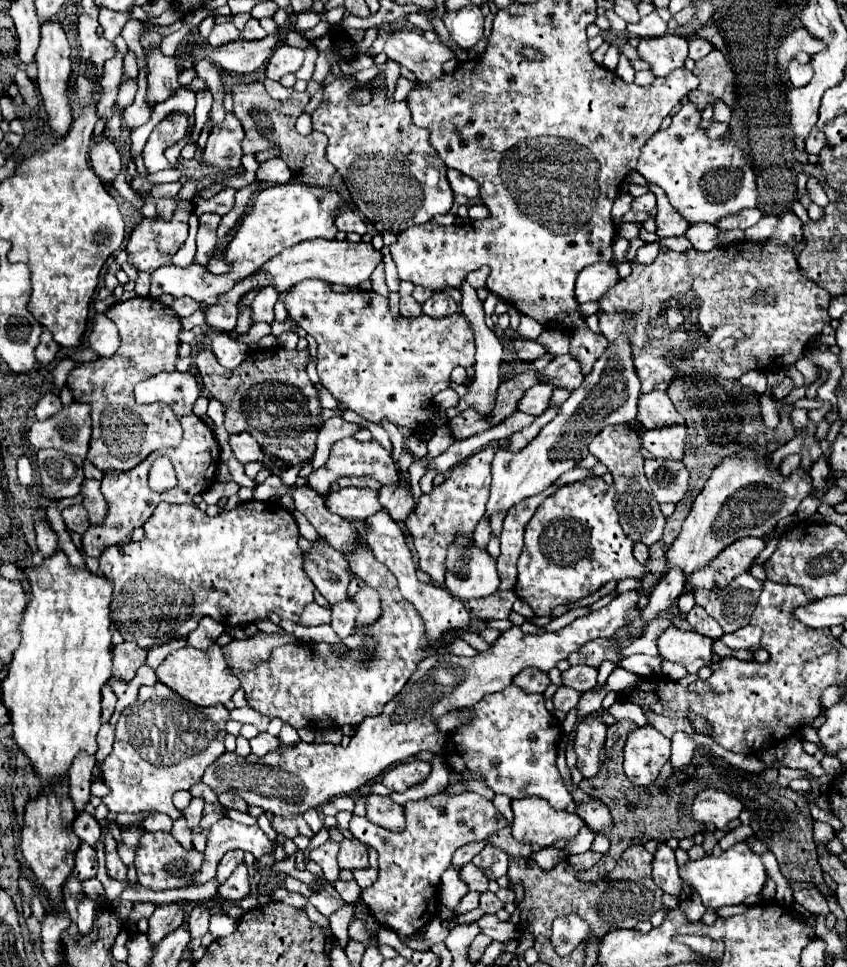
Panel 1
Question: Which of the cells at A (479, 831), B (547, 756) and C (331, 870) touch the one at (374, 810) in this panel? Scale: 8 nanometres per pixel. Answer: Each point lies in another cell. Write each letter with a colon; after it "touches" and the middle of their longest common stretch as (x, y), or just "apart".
A: touches (386, 827)
B: apart
C: apart

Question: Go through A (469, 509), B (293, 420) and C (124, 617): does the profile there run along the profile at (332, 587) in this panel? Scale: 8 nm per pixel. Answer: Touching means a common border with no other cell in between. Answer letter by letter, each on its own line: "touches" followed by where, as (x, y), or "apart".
A: apart
B: apart
C: touches (305, 571)

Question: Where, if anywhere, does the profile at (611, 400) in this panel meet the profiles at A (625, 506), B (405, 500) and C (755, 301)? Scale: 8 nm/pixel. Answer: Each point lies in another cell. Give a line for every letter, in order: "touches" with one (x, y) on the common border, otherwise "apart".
A: touches (600, 431)
B: apart
C: touches (633, 363)

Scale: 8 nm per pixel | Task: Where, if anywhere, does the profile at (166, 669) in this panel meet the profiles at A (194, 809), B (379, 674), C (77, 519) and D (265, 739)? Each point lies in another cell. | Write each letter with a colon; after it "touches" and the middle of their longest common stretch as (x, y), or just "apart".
A: apart
B: touches (235, 676)
C: apart
D: apart

